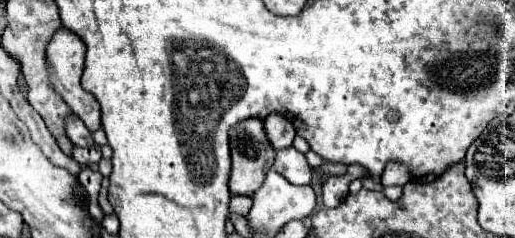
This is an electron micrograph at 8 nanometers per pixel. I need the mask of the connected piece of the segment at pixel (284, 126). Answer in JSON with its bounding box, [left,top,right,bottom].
[264,113,296,149]

